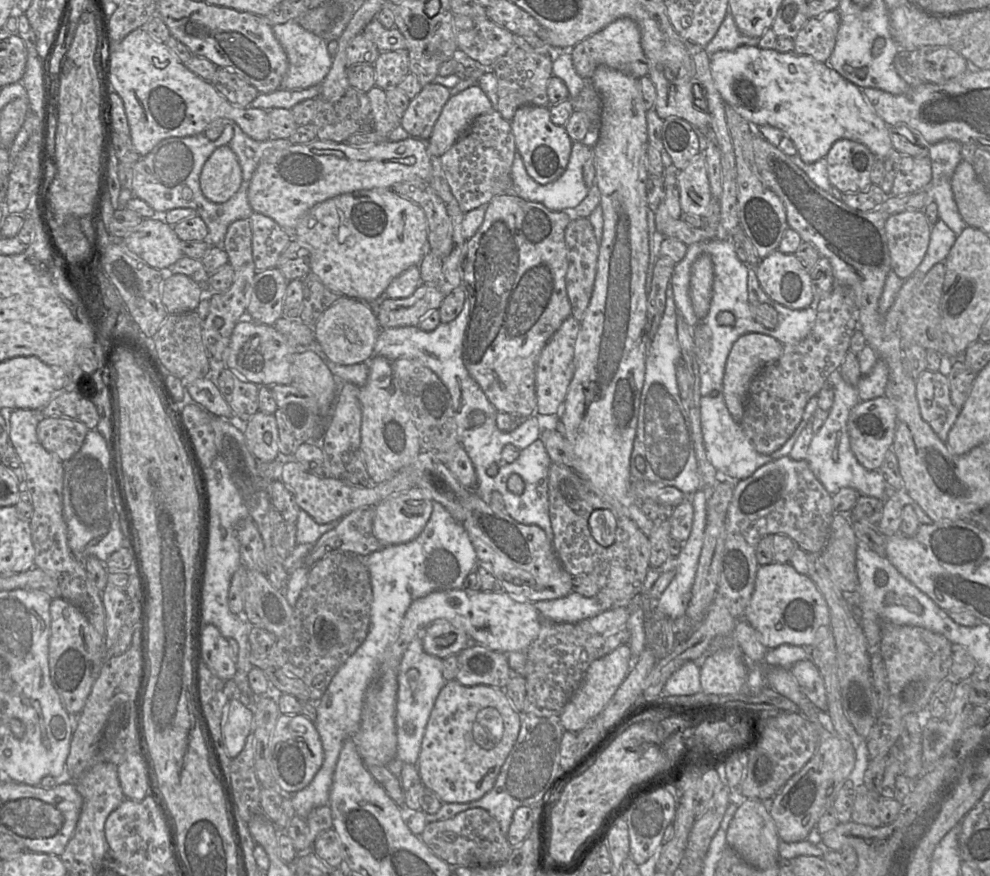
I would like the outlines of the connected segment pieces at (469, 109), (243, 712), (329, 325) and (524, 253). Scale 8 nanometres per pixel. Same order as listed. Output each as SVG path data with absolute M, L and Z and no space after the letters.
M478 84L451 96L444 105L427 148L431 155L441 157L469 130L474 119L493 110L493 106Z
M231 699L223 708L222 735L224 748L230 759L243 750L252 730L254 713L238 699Z
M341 297L327 308L314 327L314 335L322 351L333 363L352 365L368 362L381 328L377 318L364 301Z
M513 192L496 195L487 206L484 220L476 233L466 241L463 247L460 272L462 285L467 288L470 297L468 323L465 328L462 343L462 361L469 375L480 386L483 393L499 412L512 414L525 419L537 410L535 390L535 369L538 357L561 324L571 316L571 305L566 291L566 272L568 269L567 245L565 242L565 229L571 218L564 211L551 211L542 203L522 199Z

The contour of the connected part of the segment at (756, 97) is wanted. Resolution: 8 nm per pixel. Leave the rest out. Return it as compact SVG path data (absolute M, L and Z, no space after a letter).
M743 45L712 54L710 69L715 87L726 105L753 127L770 125L782 130L793 142L801 160L807 164L824 158L833 143L840 139L859 142L880 159L893 149L888 125L871 108L862 89L843 78L827 63L819 62L810 55Z

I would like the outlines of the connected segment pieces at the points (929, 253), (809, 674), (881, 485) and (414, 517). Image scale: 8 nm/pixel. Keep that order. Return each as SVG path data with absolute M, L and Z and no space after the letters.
M938 219L931 227L928 248L916 274L926 274L934 265L944 262L956 238L957 235L941 219Z
M810 659L801 660L790 668L790 672L811 703L819 711L827 712L825 686L816 665Z
M839 371L831 373L827 380L833 385L834 399L825 422L810 442L806 455L809 468L830 495L835 494L841 488L849 487L855 489L860 496L870 496L884 502L886 481L883 475L879 470L865 469L857 461L850 448L847 422L851 410L860 402L857 388L846 383Z
M418 487L391 495L374 507L372 532L382 547L414 540L423 531L432 513L433 501Z

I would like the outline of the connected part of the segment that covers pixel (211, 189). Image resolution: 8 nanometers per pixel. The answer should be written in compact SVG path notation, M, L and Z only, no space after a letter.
M223 145L214 150L200 174L203 195L213 203L227 202L240 188L242 170L237 155Z

